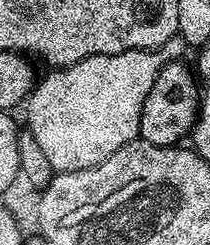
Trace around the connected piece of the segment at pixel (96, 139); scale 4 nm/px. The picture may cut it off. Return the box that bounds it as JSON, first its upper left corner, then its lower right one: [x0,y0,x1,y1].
[23,37,187,172]

